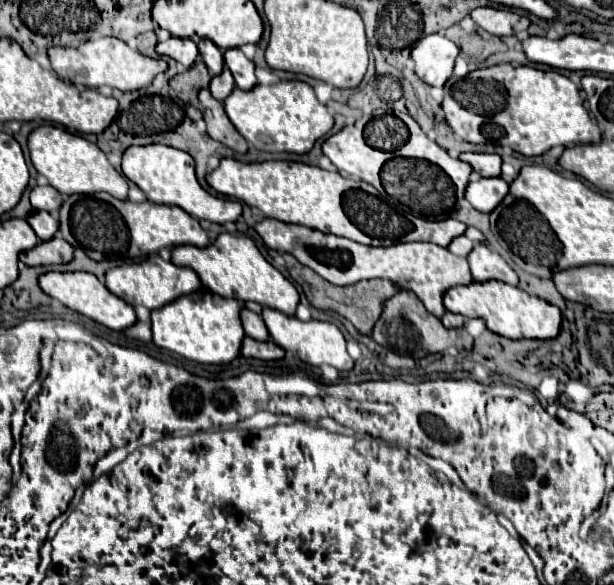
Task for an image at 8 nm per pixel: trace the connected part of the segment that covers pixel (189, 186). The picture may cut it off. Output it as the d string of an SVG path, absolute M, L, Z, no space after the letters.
M166 145L130 147L122 159L122 171L132 183L136 183L148 195L150 201L182 207L186 213L190 213L196 219L228 223L228 221L236 221L242 215L242 205L238 201L220 199L216 195L210 195L206 189L202 189L194 173L194 159L180 149L172 149Z

